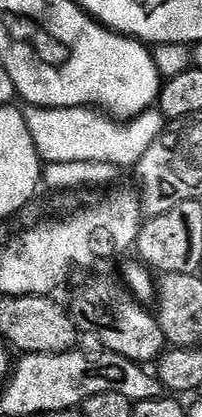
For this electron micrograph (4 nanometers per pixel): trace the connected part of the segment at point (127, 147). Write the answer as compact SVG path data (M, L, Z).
M25 105L23 112L27 131L31 131L37 154L45 163L111 163L133 167L147 155L147 147L151 147L167 129L167 118L157 107L125 120L114 120L96 107L44 109L38 105Z

